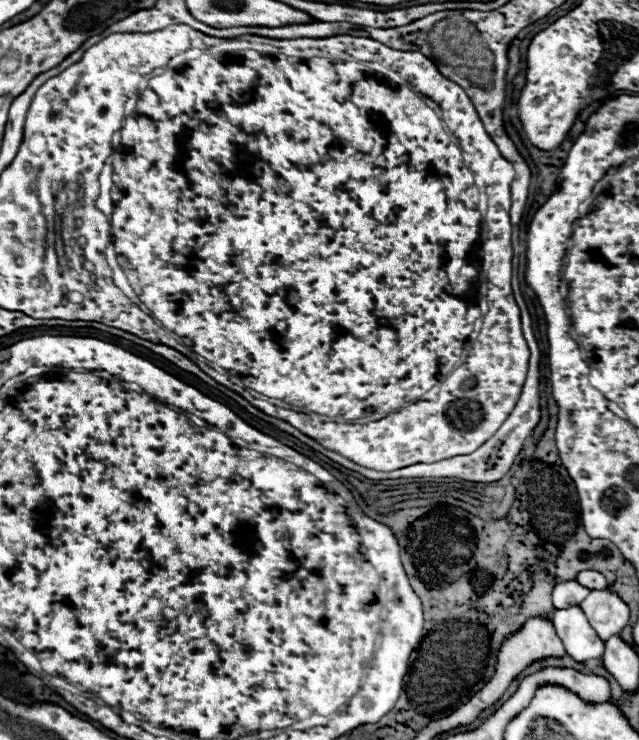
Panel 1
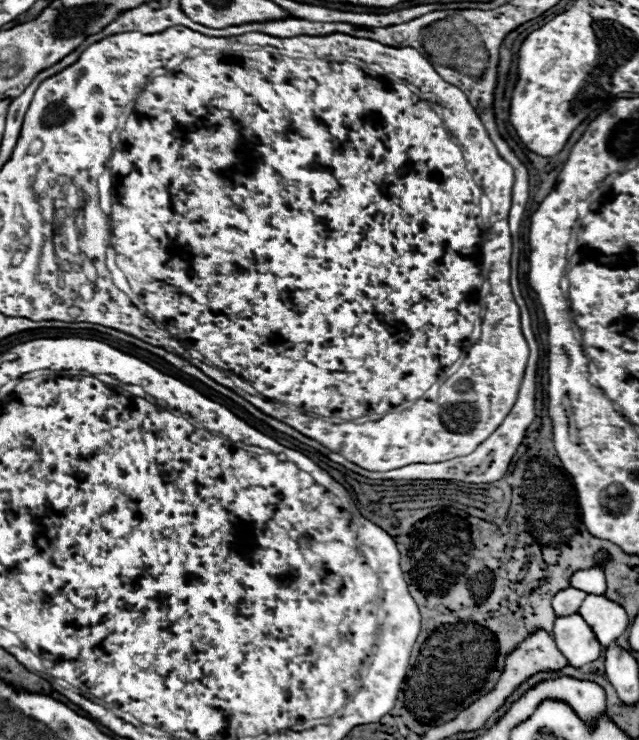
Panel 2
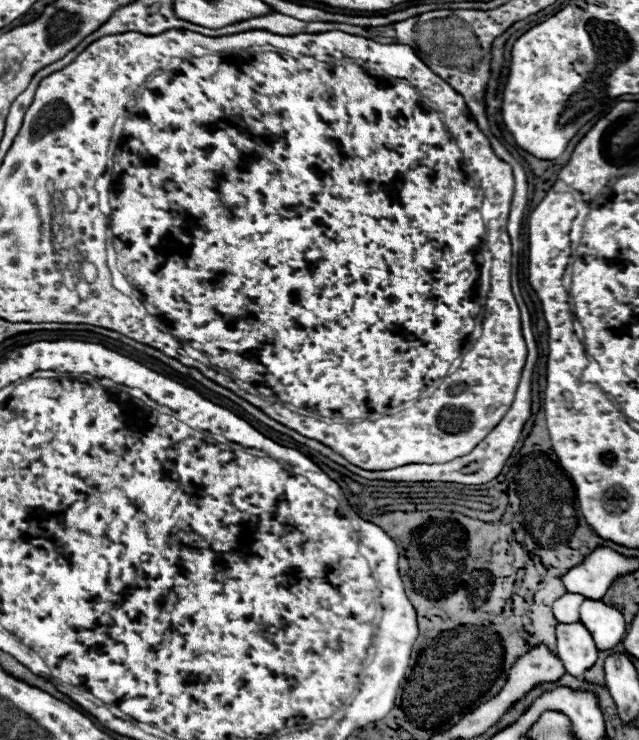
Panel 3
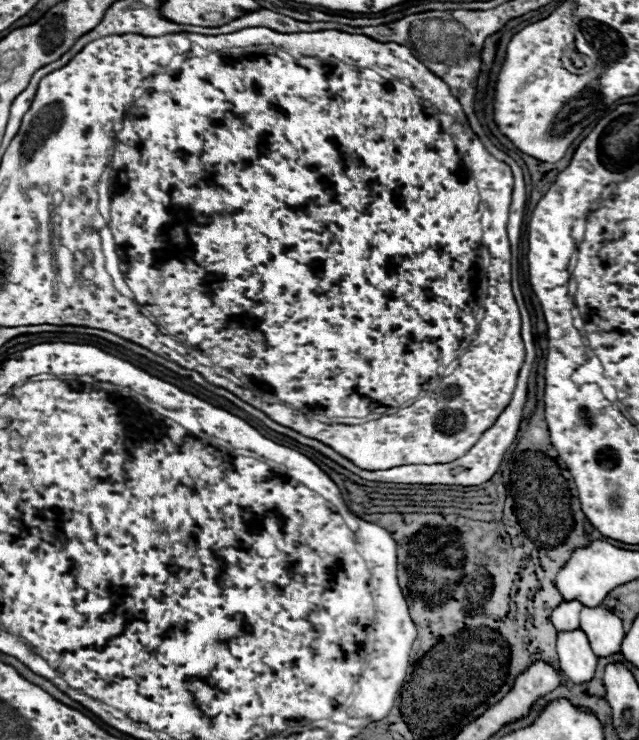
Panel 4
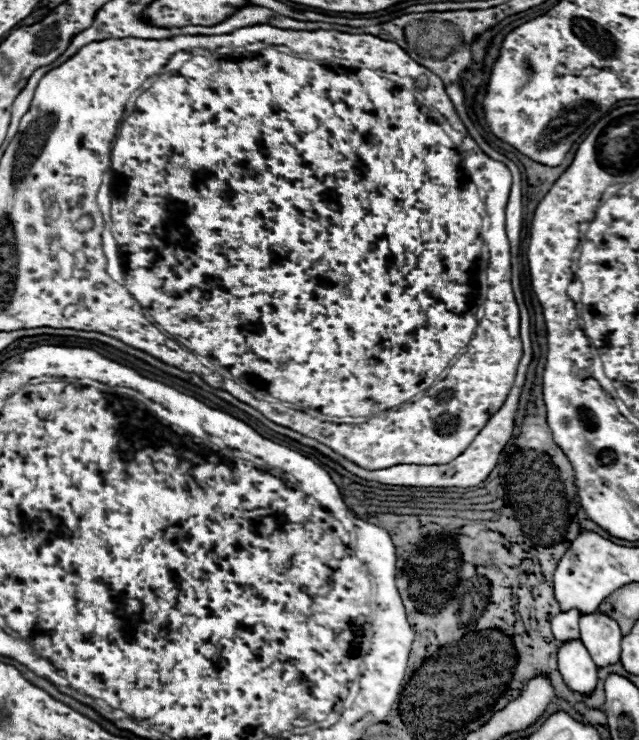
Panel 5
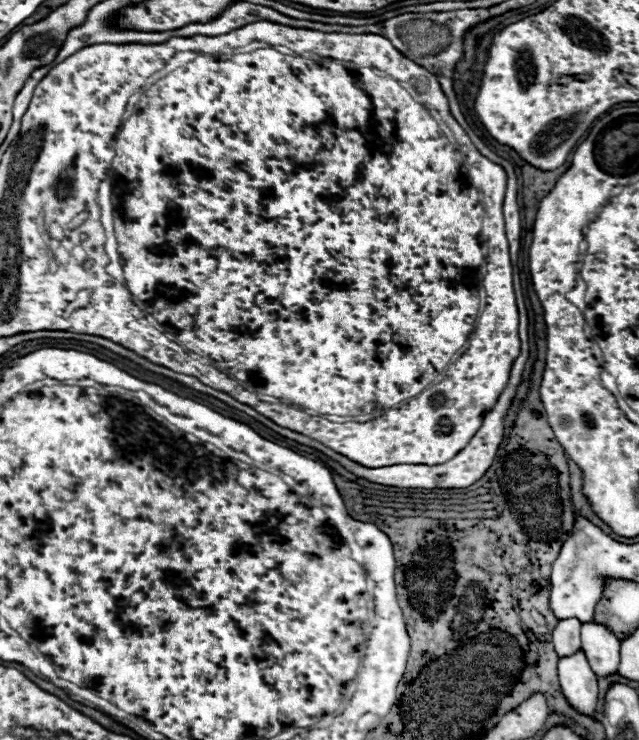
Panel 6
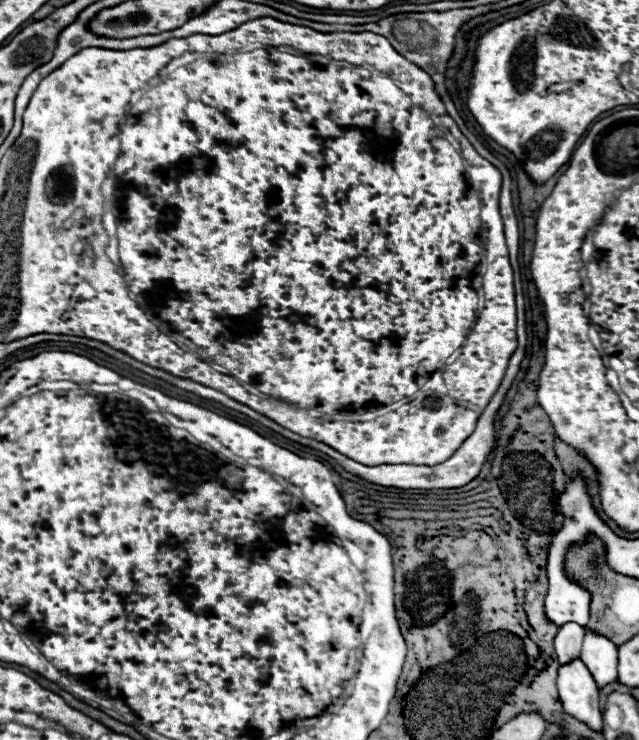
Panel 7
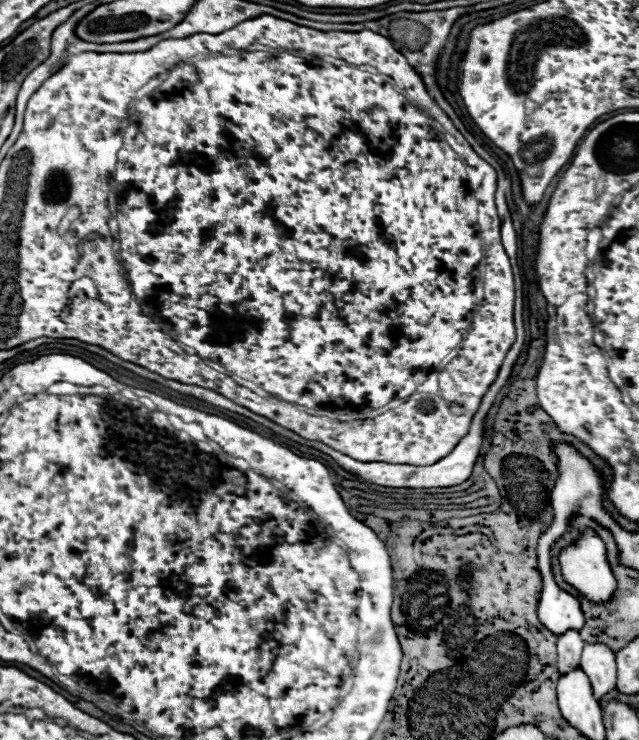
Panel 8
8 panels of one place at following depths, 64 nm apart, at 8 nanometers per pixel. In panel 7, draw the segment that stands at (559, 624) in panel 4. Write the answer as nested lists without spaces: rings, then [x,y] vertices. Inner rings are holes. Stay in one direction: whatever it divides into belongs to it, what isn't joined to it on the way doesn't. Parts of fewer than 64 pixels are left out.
[[[568,622],[568,624],[558,628],[554,648],[556,648],[560,664],[568,664],[574,658],[580,658],[582,636],[584,636],[584,628],[580,624],[576,624],[576,622]]]

